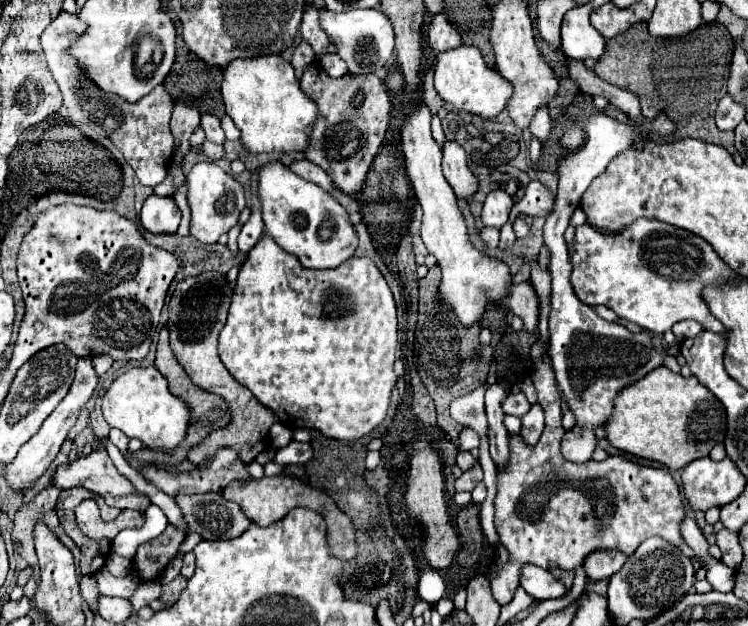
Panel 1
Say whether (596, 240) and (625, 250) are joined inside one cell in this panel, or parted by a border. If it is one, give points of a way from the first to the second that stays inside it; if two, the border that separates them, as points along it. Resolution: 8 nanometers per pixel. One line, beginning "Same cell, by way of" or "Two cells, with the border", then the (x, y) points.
Same cell, by way of (607, 254)

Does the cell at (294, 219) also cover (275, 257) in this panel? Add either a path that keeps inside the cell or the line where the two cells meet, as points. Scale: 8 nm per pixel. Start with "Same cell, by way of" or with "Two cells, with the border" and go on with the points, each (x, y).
Two cells, with the border (264, 232), (270, 234), (286, 253), (297, 257), (302, 267), (306, 269), (332, 270), (355, 256)

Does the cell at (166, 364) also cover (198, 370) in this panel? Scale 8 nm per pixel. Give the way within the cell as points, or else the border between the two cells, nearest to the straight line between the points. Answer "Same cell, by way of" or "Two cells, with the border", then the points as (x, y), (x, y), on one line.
Two cells, with the border (166, 327), (169, 331), (170, 347), (178, 363), (192, 380), (192, 383), (202, 389), (203, 392), (213, 393), (215, 396), (222, 397), (224, 401)

